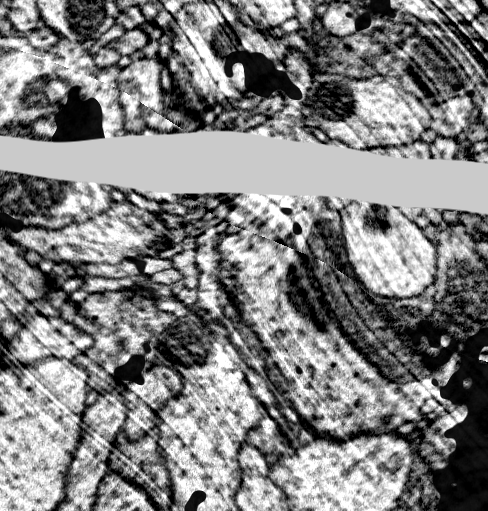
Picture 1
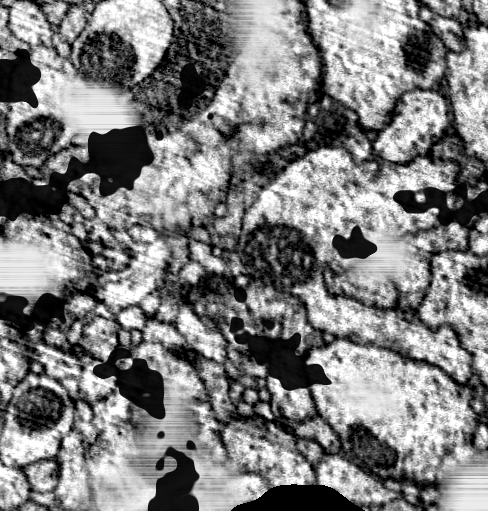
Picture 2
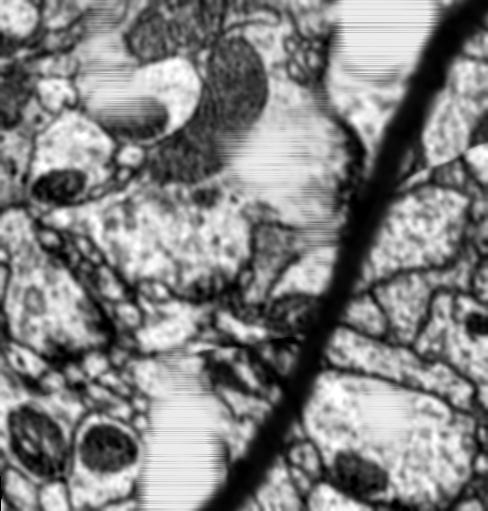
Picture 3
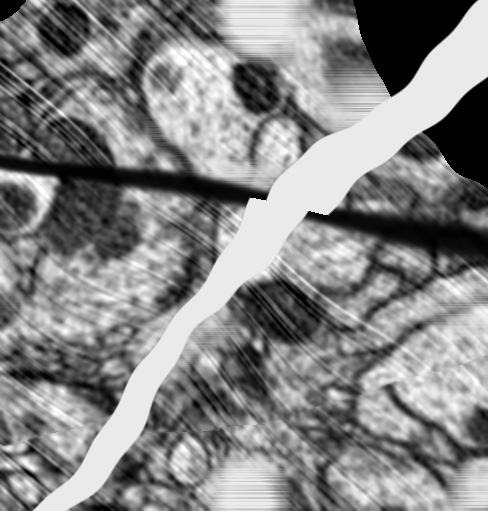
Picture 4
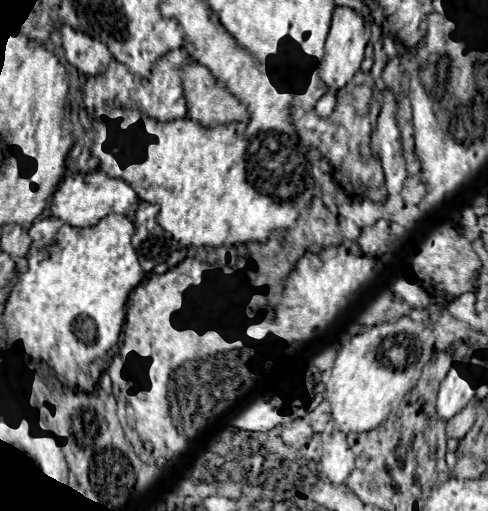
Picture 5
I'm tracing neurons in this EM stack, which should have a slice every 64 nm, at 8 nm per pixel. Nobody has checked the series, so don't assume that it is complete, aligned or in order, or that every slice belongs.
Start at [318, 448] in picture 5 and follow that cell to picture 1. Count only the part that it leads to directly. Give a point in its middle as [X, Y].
[442, 152]

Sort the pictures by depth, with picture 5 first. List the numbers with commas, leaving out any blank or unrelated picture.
5, 2, 3, 4, 1

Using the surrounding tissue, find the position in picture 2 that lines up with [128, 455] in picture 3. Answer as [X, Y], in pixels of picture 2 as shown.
[59, 415]

